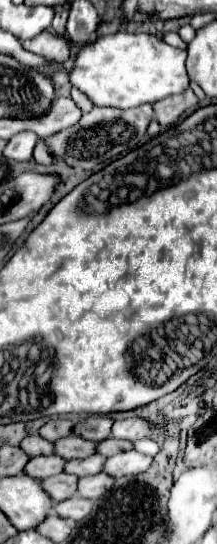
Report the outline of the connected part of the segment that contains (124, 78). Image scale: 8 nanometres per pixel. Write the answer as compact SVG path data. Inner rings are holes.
M149 33L103 35L77 51L69 83L85 93L95 107L131 109L185 91L189 87L185 57L183 49L175 49Z

